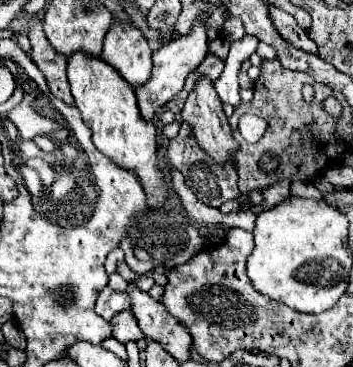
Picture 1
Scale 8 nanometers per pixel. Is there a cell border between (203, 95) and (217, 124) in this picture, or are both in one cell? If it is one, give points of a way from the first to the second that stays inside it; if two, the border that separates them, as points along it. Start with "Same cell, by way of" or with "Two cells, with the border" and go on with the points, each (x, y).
Same cell, by way of (206, 110)

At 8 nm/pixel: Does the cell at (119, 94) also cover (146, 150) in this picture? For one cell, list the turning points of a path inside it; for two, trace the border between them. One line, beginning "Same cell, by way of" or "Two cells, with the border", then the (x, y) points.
Same cell, by way of (131, 124)

